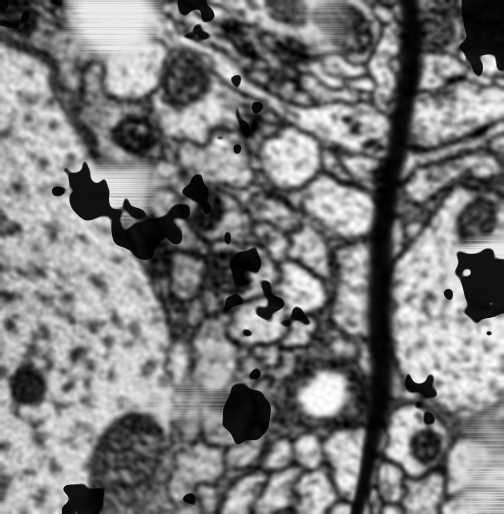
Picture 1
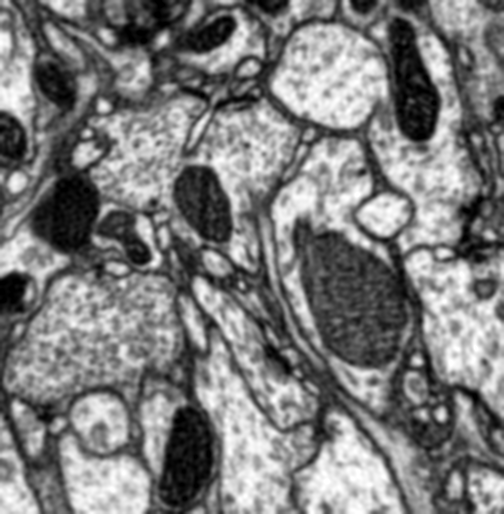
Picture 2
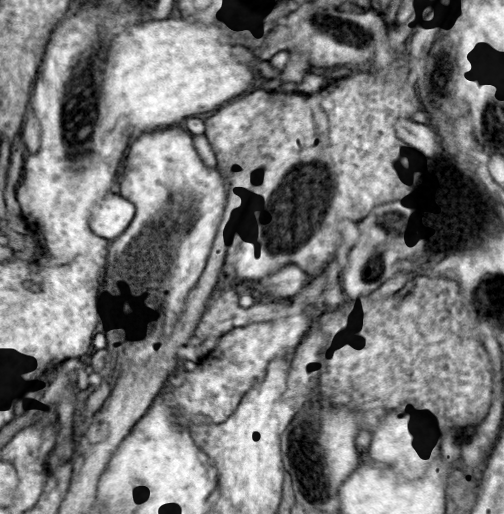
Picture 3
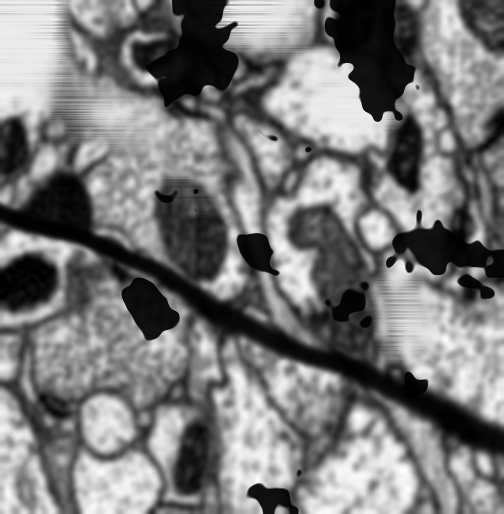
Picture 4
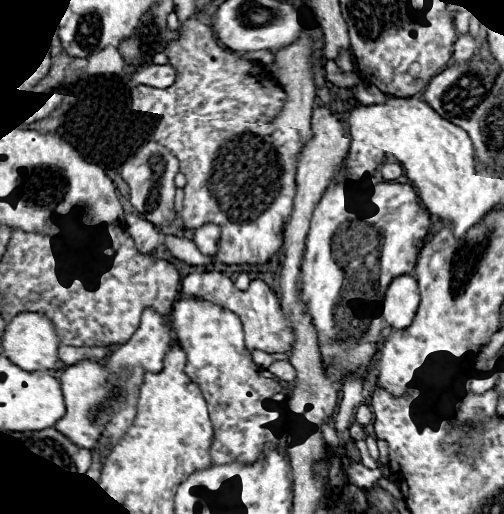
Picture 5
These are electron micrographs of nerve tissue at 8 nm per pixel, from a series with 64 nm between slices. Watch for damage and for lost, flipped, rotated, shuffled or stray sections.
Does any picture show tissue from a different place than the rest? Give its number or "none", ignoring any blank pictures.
1

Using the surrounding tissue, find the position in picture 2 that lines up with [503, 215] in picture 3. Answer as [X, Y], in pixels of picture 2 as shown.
[15, 221]

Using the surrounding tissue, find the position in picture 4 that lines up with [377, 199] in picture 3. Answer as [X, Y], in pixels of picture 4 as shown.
[121, 223]

